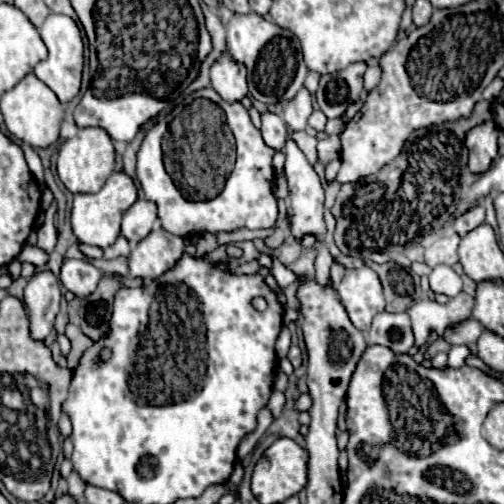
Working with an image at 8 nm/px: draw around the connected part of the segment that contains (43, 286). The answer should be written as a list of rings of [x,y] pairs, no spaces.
[[[43,270],[31,276],[25,286],[25,308],[31,322],[31,338],[45,340],[51,330],[55,316],[59,312],[61,300],[61,284],[59,278],[51,270]]]

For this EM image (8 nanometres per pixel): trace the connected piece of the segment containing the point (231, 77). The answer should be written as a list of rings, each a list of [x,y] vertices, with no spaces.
[[[223,54],[219,62],[211,68],[211,84],[215,92],[225,102],[241,102],[243,96],[247,96],[247,74],[245,68],[229,58],[229,54]]]

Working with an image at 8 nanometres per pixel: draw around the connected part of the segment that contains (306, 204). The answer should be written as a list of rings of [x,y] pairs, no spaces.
[[[287,140],[285,144],[285,176],[287,176],[287,184],[289,184],[289,196],[291,196],[291,208],[289,208],[289,230],[293,234],[293,238],[297,242],[301,242],[301,238],[305,234],[313,234],[315,238],[321,238],[323,234],[327,234],[325,228],[325,218],[323,218],[323,186],[321,186],[321,178],[315,174],[313,166],[305,160],[305,156],[301,154],[301,150],[295,146],[293,140]]]

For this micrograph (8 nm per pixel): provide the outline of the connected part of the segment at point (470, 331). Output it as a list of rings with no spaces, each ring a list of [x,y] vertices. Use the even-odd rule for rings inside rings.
[[[469,318],[469,322],[465,322],[465,326],[457,326],[457,330],[453,334],[449,334],[449,338],[445,338],[445,342],[449,344],[473,344],[479,340],[479,336],[483,334],[483,326]]]

